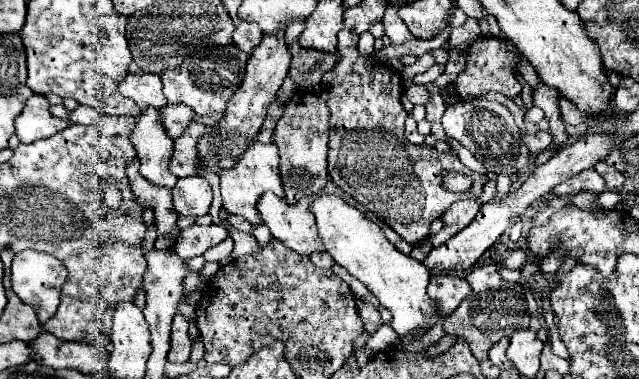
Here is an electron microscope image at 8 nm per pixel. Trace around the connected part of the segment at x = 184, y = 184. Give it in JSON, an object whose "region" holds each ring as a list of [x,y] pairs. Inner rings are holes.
{"region":[[[203,176],[179,178],[173,188],[173,210],[179,216],[203,216],[207,214],[213,200],[209,182]]]}

